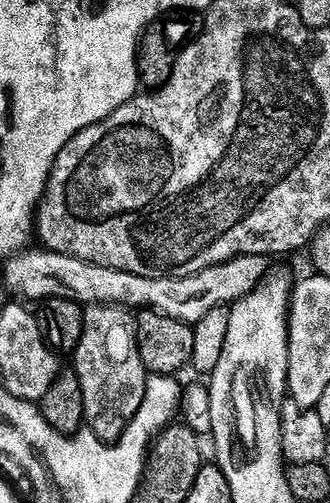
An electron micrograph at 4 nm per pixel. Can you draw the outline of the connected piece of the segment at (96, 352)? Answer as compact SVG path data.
M120 304L89 305L84 311L84 331L74 351L74 369L82 384L84 421L103 442L118 442L138 416L148 391L149 372L142 364L136 339L137 315Z

